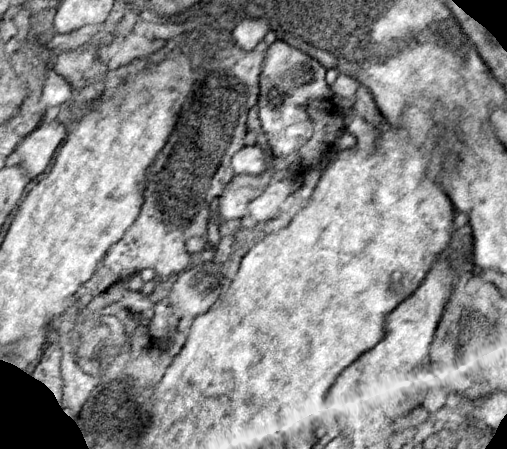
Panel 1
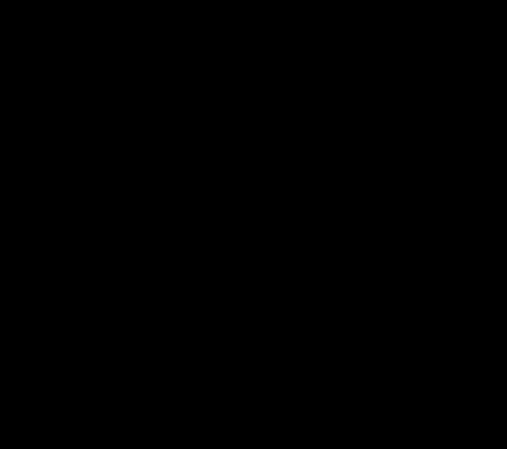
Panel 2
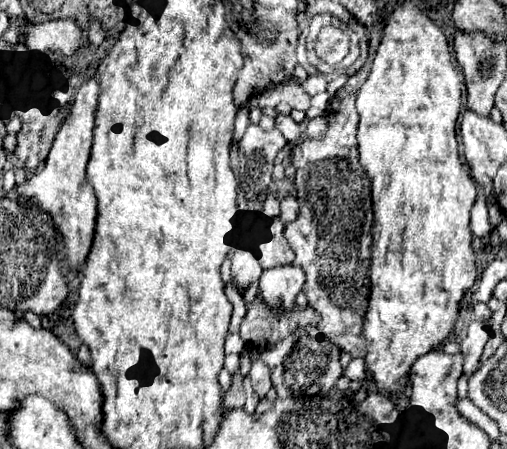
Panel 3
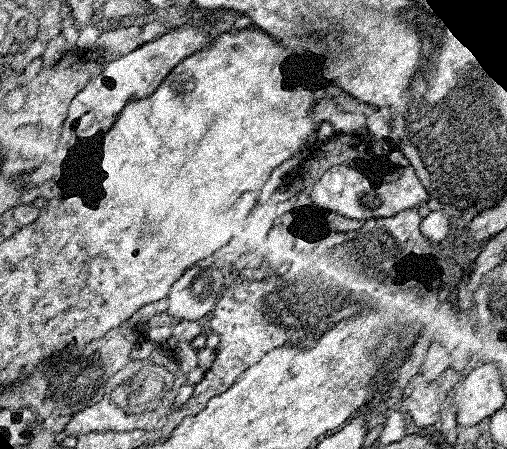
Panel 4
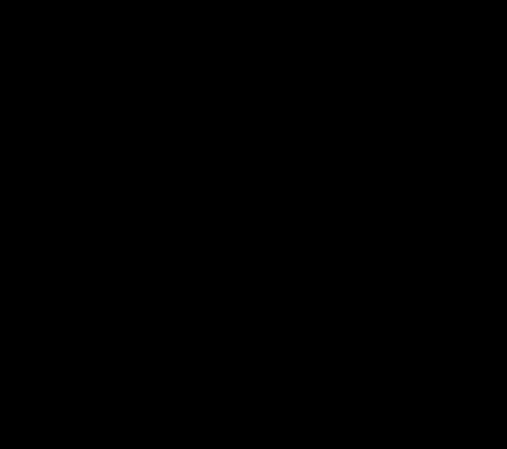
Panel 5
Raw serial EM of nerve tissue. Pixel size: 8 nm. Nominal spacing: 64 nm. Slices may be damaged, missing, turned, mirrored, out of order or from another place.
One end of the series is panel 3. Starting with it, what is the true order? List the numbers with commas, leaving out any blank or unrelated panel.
3, 1, 4

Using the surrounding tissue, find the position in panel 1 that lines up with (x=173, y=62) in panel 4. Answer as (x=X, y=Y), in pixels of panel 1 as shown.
(x=420, y=291)

